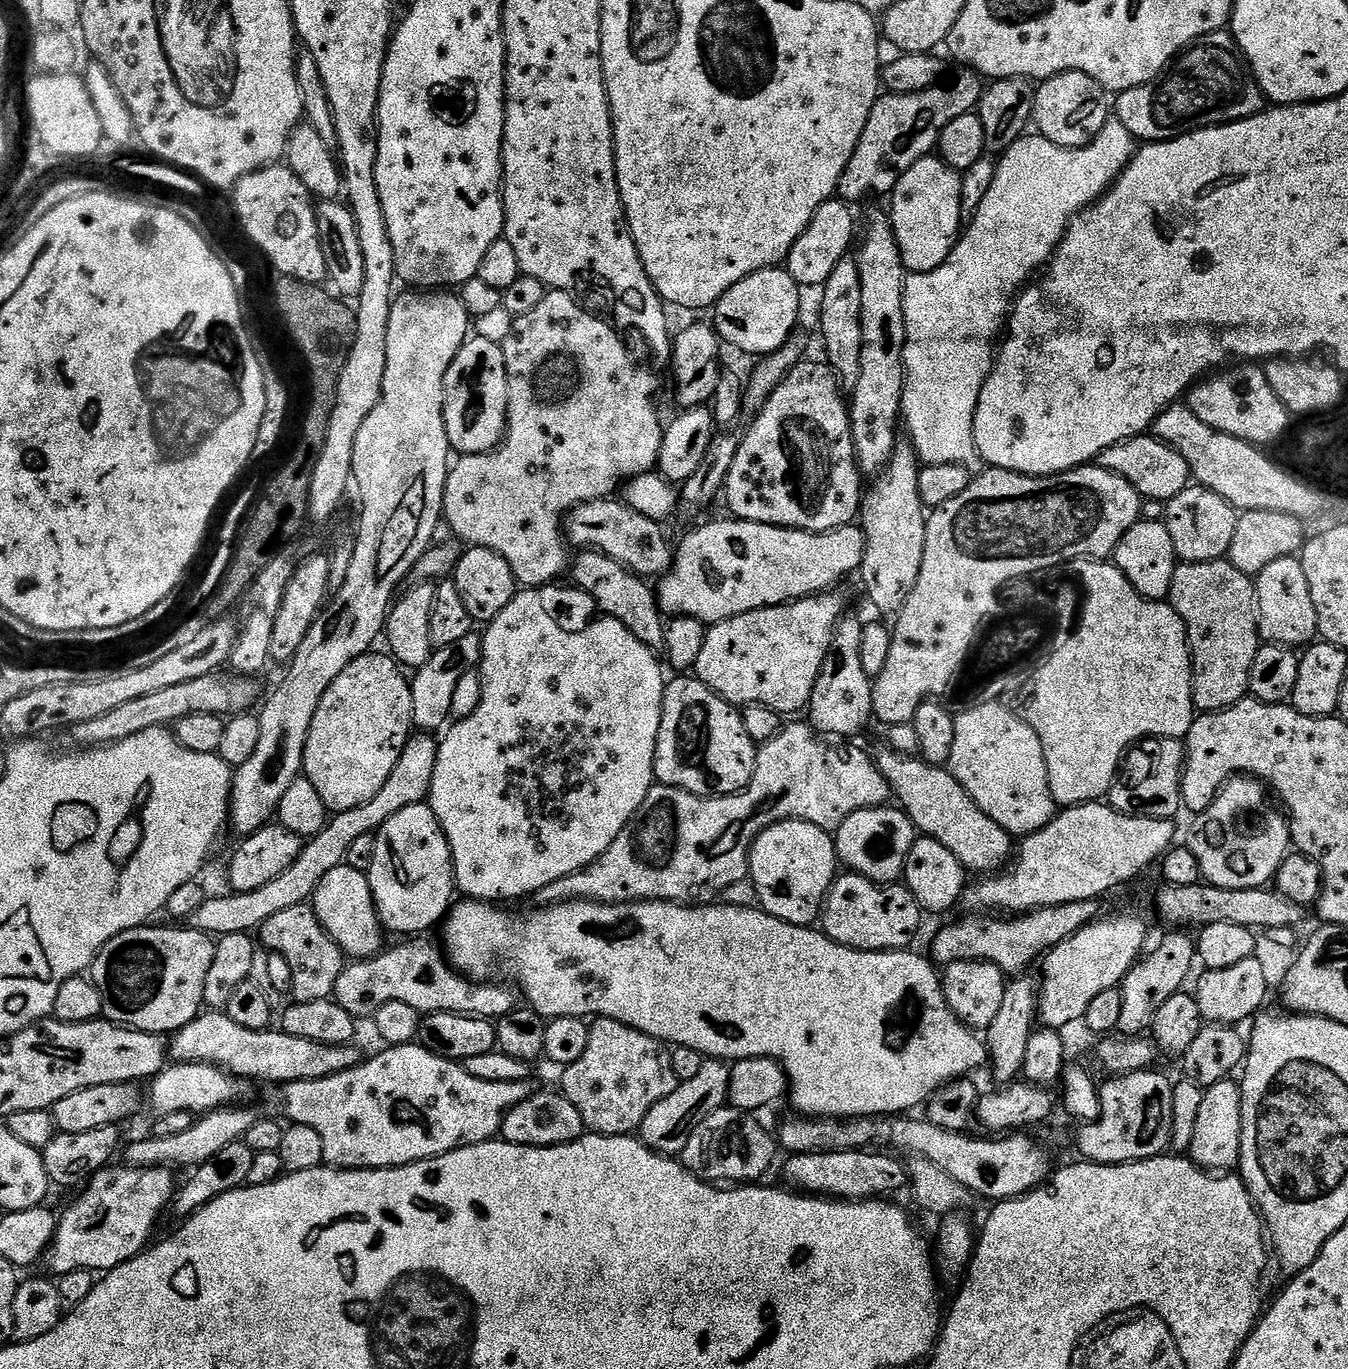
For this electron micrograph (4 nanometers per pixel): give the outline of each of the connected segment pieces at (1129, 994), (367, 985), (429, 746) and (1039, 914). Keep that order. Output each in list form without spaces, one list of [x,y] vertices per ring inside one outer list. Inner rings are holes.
[[[1184,930],[1169,932],[1172,933],[1152,953],[1149,951],[1136,961],[1120,984],[1120,1013],[1116,1028],[1121,1037],[1144,1036],[1151,1029],[1154,1018],[1158,1018],[1158,1010],[1162,1010],[1162,1006],[1166,1006],[1166,1002],[1170,1002],[1170,998],[1174,998],[1174,994],[1181,992],[1187,985],[1184,983],[1192,972],[1192,963],[1195,965],[1198,960],[1195,939]]]
[[[400,942],[397,948],[385,947],[366,960],[345,963],[332,991],[336,1004],[357,1018],[375,1017],[386,1002],[406,1002],[406,1006],[414,1006],[421,1014],[453,1012],[491,1021],[509,1016],[517,1007],[517,993],[511,987],[496,982],[473,982],[448,963],[437,945],[435,948],[432,944],[412,943],[416,942]]]
[[[413,735],[409,739],[408,745],[402,750],[402,758],[398,758],[398,766],[394,766],[394,774],[390,774],[390,778],[386,778],[386,786],[382,786],[382,790],[378,790],[378,794],[374,794],[374,798],[370,798],[370,802],[366,802],[366,806],[358,806],[354,810],[335,813],[329,819],[327,826],[305,843],[302,854],[298,854],[298,859],[283,874],[278,874],[278,878],[270,878],[270,882],[266,882],[266,886],[258,886],[258,890],[250,890],[249,892],[232,892],[227,894],[228,896],[209,895],[208,900],[202,902],[202,906],[198,906],[198,910],[194,910],[194,914],[190,917],[191,927],[200,932],[206,932],[213,938],[219,938],[226,934],[242,934],[243,932],[252,934],[259,930],[262,922],[266,922],[266,918],[274,918],[274,914],[279,914],[282,910],[290,910],[290,906],[309,903],[312,895],[316,893],[318,882],[322,882],[322,878],[326,878],[326,874],[330,874],[330,870],[334,870],[338,865],[347,861],[350,845],[357,838],[371,836],[379,832],[380,827],[391,816],[398,814],[398,810],[406,810],[406,806],[423,804],[427,801],[430,786],[434,782],[434,766],[438,762],[439,749],[440,746],[435,735]]]
[[[1099,899],[1083,900],[1082,902],[1066,902],[1049,908],[1037,908],[1035,912],[1025,912],[1005,918],[1000,914],[968,914],[965,920],[957,924],[948,924],[932,940],[932,952],[930,956],[937,965],[947,966],[963,960],[985,960],[994,966],[998,966],[1006,974],[1024,974],[1029,971],[1032,963],[1039,961],[1041,957],[1057,948],[1066,938],[1078,934],[1086,925],[1092,923],[1101,915],[1101,901]]]

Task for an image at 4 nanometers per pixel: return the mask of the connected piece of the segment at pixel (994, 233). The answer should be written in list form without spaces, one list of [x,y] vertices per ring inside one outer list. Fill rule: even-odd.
[[[1115,118],[1105,122],[1097,139],[1081,148],[1063,148],[1039,134],[1021,136],[1002,153],[1002,162],[996,165],[994,182],[990,182],[982,206],[978,206],[971,224],[963,229],[946,262],[938,270],[905,275],[906,375],[902,420],[906,428],[908,424],[910,443],[924,464],[960,464],[973,474],[981,471],[982,461],[974,442],[974,414],[982,386],[992,373],[998,341],[1005,331],[1010,309],[1021,289],[1051,261],[1064,239],[1068,223],[1112,187],[1137,151],[1137,140]]]

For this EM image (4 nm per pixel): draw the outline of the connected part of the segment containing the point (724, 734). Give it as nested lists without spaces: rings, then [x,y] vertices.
[[[680,674],[675,678],[677,680],[669,679],[664,686],[662,722],[656,739],[655,779],[695,796],[731,796],[733,792],[742,792],[752,780],[758,751],[750,734],[746,734],[743,715],[717,692],[697,680],[695,675]]]

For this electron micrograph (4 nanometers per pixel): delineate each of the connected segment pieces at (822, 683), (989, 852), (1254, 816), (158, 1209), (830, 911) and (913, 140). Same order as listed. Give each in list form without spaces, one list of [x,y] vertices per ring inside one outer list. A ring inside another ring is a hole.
[[[851,614],[845,615],[836,625],[836,631],[832,634],[832,645],[826,654],[826,662],[822,662],[822,670],[818,674],[818,682],[814,682],[814,694],[812,703],[806,709],[807,719],[813,728],[824,738],[836,738],[832,736],[856,736],[868,723],[873,723],[872,715],[872,685],[873,677],[866,674],[862,667],[862,630],[864,624],[856,621]]]
[[[884,750],[878,756],[880,773],[892,787],[899,807],[912,819],[917,833],[927,839],[942,842],[969,873],[996,874],[1009,863],[1014,852],[1014,840],[994,818],[990,818],[966,794],[966,790],[953,777],[947,767],[925,762],[920,758],[902,756],[899,752]]]
[[[1241,774],[1229,780],[1216,793],[1215,802],[1193,819],[1196,821],[1192,824],[1192,837],[1186,840],[1186,847],[1192,851],[1194,858],[1198,858],[1200,875],[1207,883],[1226,890],[1250,890],[1267,888],[1275,881],[1276,871],[1290,855],[1292,826],[1287,815],[1277,807],[1274,800],[1272,805],[1271,799],[1273,800],[1273,797],[1261,781]]]
[[[109,1166],[97,1172],[83,1185],[84,1193],[64,1213],[59,1213],[56,1236],[46,1253],[47,1271],[53,1277],[65,1276],[76,1268],[103,1274],[149,1247],[160,1215],[164,1208],[166,1212],[174,1199],[178,1180],[172,1177],[173,1169],[168,1166],[116,1167]]]
[[[848,872],[837,875],[824,900],[822,931],[834,942],[854,950],[898,952],[907,949],[919,934],[920,916],[920,903],[903,883],[876,884],[856,872]]]
[[[960,70],[950,80],[947,81],[948,88],[937,86],[914,94],[881,95],[874,110],[870,110],[862,138],[858,138],[854,158],[850,158],[838,182],[836,190],[839,199],[857,202],[867,196],[887,197],[894,190],[898,178],[902,178],[902,174],[906,174],[914,162],[933,155],[940,143],[942,130],[946,130],[954,118],[962,118],[962,114],[973,111],[979,105],[980,96],[986,87],[980,73],[971,70]]]

